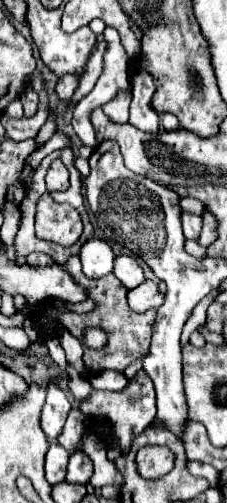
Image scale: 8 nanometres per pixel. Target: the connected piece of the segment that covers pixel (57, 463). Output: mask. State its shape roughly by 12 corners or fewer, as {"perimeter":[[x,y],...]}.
{"perimeter":[[51,444],[45,456],[49,484],[65,480],[69,452]]}

